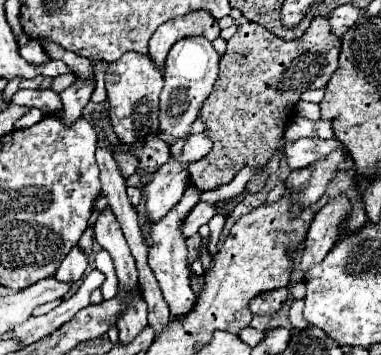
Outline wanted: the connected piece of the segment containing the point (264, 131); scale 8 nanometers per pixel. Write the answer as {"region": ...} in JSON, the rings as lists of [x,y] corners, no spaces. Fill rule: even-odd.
{"region":[[[315,18],[309,30],[293,42],[285,42],[255,22],[243,22],[227,42],[227,52],[219,64],[219,78],[201,118],[207,124],[205,134],[213,138],[213,150],[203,160],[189,166],[191,180],[199,190],[213,190],[229,184],[235,174],[249,166],[255,175],[245,191],[257,193],[267,179],[261,175],[271,156],[285,146],[283,132],[289,124],[299,96],[309,88],[325,88],[337,70],[341,42],[329,28],[327,18]]]}

